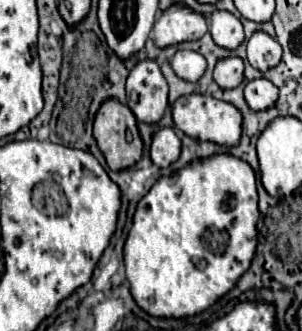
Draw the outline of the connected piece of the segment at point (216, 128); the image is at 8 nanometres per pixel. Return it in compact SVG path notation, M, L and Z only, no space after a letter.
M188 94L188 96L178 98L172 104L172 118L174 118L176 128L180 128L190 138L210 140L210 142L224 144L224 146L234 146L240 140L242 116L238 108L234 108L228 102L216 100L214 96L208 96L208 94Z

